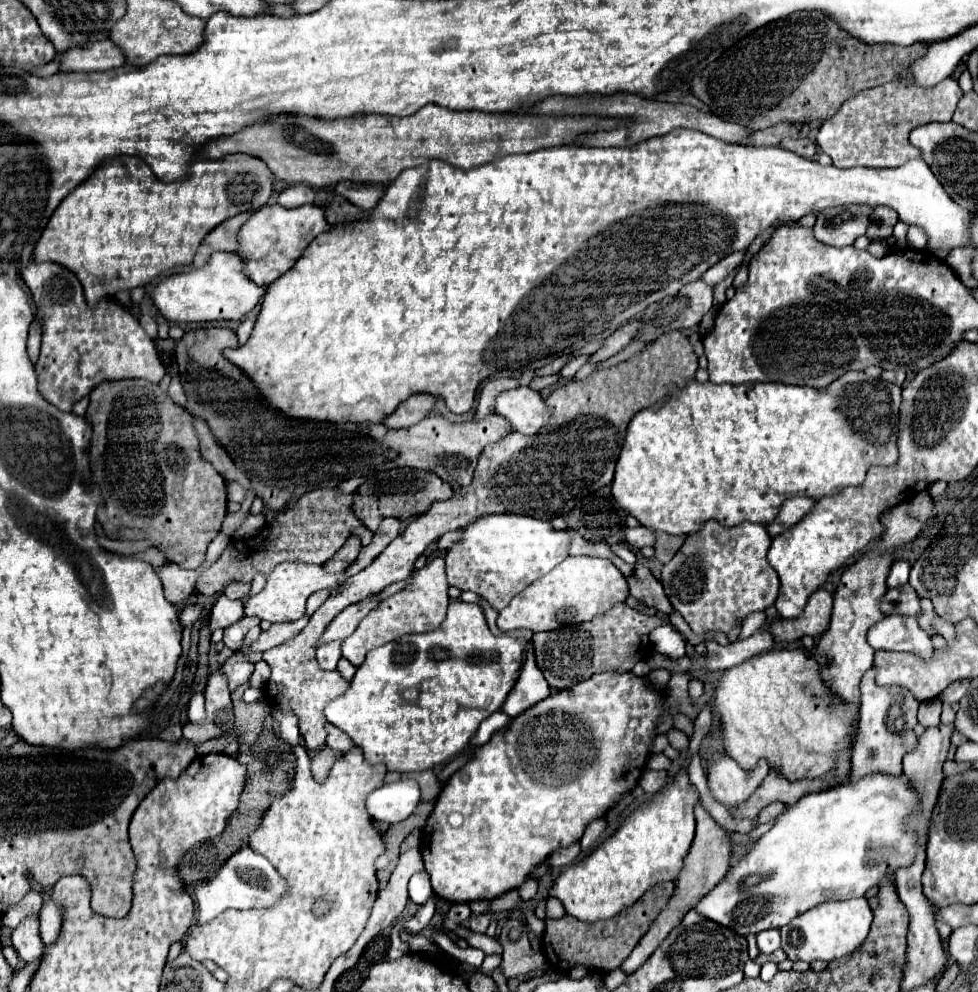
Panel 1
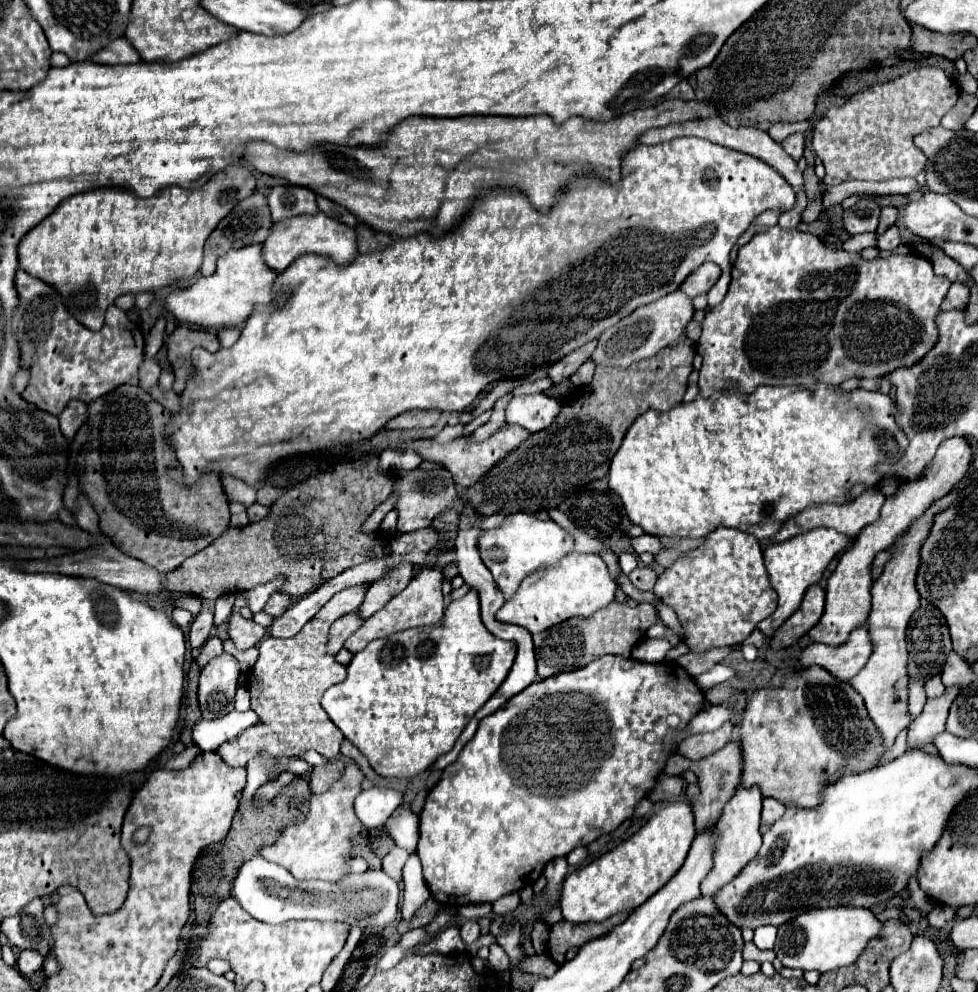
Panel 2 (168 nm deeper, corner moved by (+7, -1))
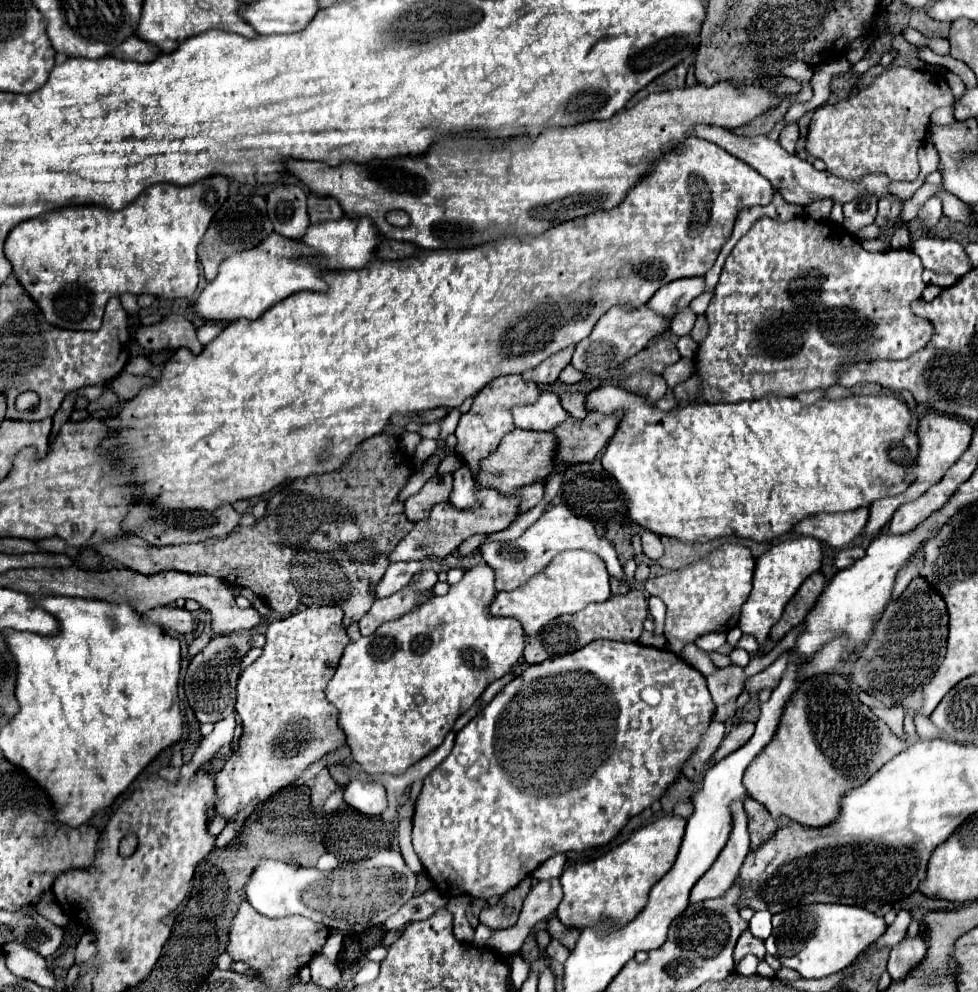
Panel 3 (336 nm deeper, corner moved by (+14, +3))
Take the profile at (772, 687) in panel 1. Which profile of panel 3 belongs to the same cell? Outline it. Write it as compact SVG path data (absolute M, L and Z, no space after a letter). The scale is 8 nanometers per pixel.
M817 674L803 680L799 688L791 694L771 742L749 764L743 776L743 784L747 796L761 802L775 818L787 816L803 826L819 828L837 818L839 798L847 790L863 784L867 778L873 776L873 772L877 772L885 762L889 762L905 748L907 742L899 740L887 728L887 724L871 712L871 708L859 702L857 690L849 684L845 676Z

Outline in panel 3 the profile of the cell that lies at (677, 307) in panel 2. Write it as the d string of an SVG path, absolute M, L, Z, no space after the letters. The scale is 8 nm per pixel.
M643 304L643 306L613 306L605 316L601 316L601 320L595 324L593 332L577 344L571 364L577 370L581 370L583 374L599 376L599 374L615 368L617 364L621 364L623 360L641 352L651 340L659 338L667 330L669 330L669 318L657 316L657 312L653 312L647 304Z

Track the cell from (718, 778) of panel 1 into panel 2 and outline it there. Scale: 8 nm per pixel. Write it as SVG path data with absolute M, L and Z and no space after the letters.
M738 786L734 796L726 802L722 816L718 820L718 846L714 856L714 868L710 874L702 880L702 894L714 896L724 884L728 884L734 876L740 874L740 870L758 854L762 846L762 834L760 834L760 808L762 808L762 792L754 786L750 790Z

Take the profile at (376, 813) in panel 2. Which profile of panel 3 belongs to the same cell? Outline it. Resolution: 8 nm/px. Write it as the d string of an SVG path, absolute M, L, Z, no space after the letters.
M351 780L345 786L345 802L357 808L363 816L379 816L387 808L385 788L379 782L365 782L365 780Z

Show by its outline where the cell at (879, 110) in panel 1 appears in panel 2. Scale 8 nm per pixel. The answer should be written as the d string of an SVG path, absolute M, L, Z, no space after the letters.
M924 66L896 80L864 88L844 106L830 108L812 132L812 148L826 168L824 184L918 176L926 170L928 158L914 146L914 136L938 126L958 96L960 88L954 80L940 68Z

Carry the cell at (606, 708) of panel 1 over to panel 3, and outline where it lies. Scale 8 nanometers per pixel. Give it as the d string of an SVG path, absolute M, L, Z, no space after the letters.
M595 640L593 644L565 654L545 664L535 664L523 668L519 676L515 676L497 696L489 702L455 738L455 746L451 754L425 778L423 790L415 804L413 816L413 848L427 870L429 878L435 884L435 890L445 898L469 894L473 898L491 898L503 896L507 890L515 888L523 878L529 876L539 864L549 860L559 852L569 850L585 850L593 846L603 846L613 840L619 830L627 824L627 820L639 814L643 808L651 806L655 800L663 796L667 786L681 772L683 762L697 748L699 738L707 724L711 722L715 704L707 690L705 678L699 670L689 666L683 658L669 650L657 650L651 646L643 646L637 642L613 642L613 640Z

